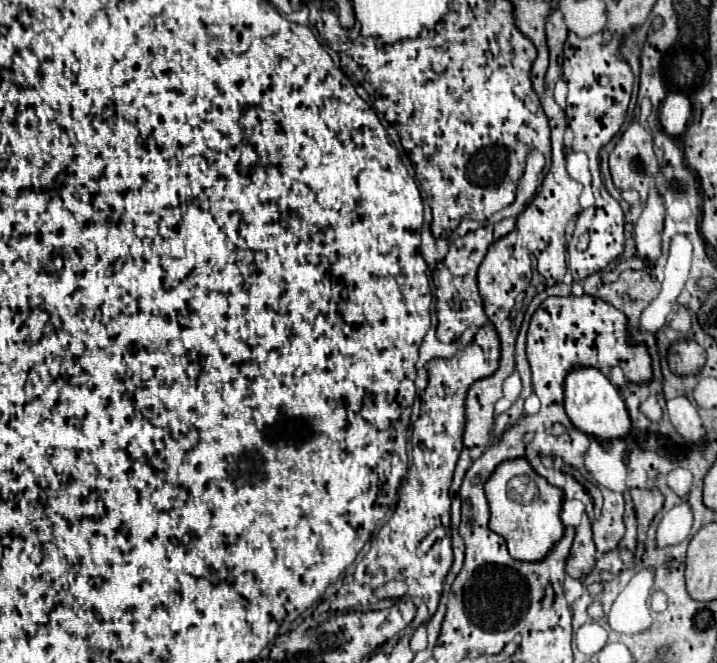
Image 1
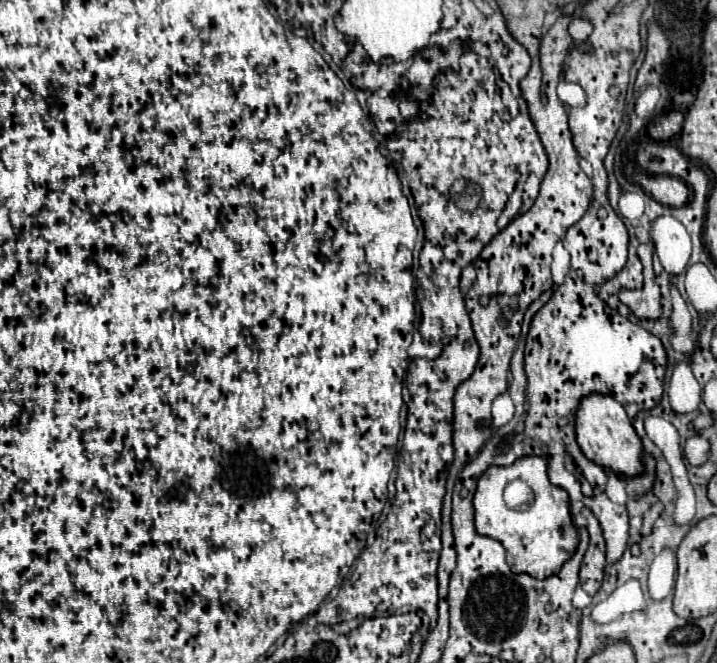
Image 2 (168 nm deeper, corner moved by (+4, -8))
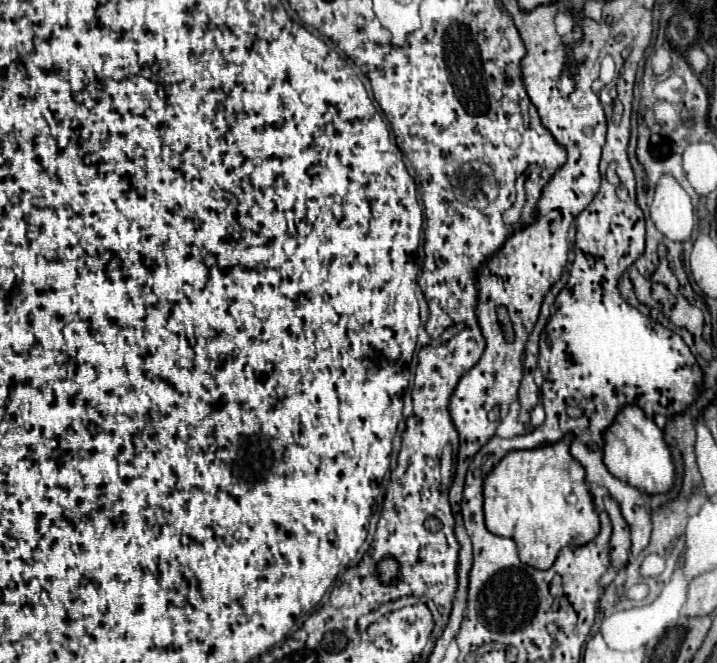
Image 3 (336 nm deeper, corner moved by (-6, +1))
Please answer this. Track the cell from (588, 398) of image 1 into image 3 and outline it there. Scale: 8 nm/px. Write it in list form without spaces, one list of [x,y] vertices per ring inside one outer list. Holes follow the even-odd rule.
[[[636,405],[624,407],[618,413],[614,425],[606,431],[604,465],[616,479],[636,487],[646,495],[668,493],[674,487],[676,469],[674,469],[670,447],[664,441],[664,431],[652,419],[648,419],[644,411]]]

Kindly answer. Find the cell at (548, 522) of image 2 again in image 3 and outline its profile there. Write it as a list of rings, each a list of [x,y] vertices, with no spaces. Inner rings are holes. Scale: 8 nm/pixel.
[[[568,433],[552,445],[530,451],[512,451],[484,479],[484,517],[488,531],[514,539],[520,551],[520,561],[536,569],[550,569],[562,547],[586,545],[600,531],[600,519],[584,479],[584,467],[570,455],[572,439],[572,433]]]

